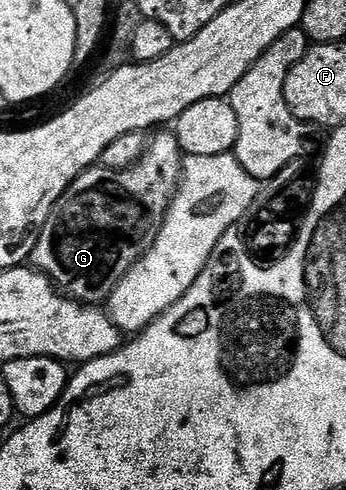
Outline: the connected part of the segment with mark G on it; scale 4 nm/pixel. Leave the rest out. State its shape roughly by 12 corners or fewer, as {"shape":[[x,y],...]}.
{"shape":[[161,130],[129,168],[67,186],[31,260],[104,305],[145,257],[183,159]]}

